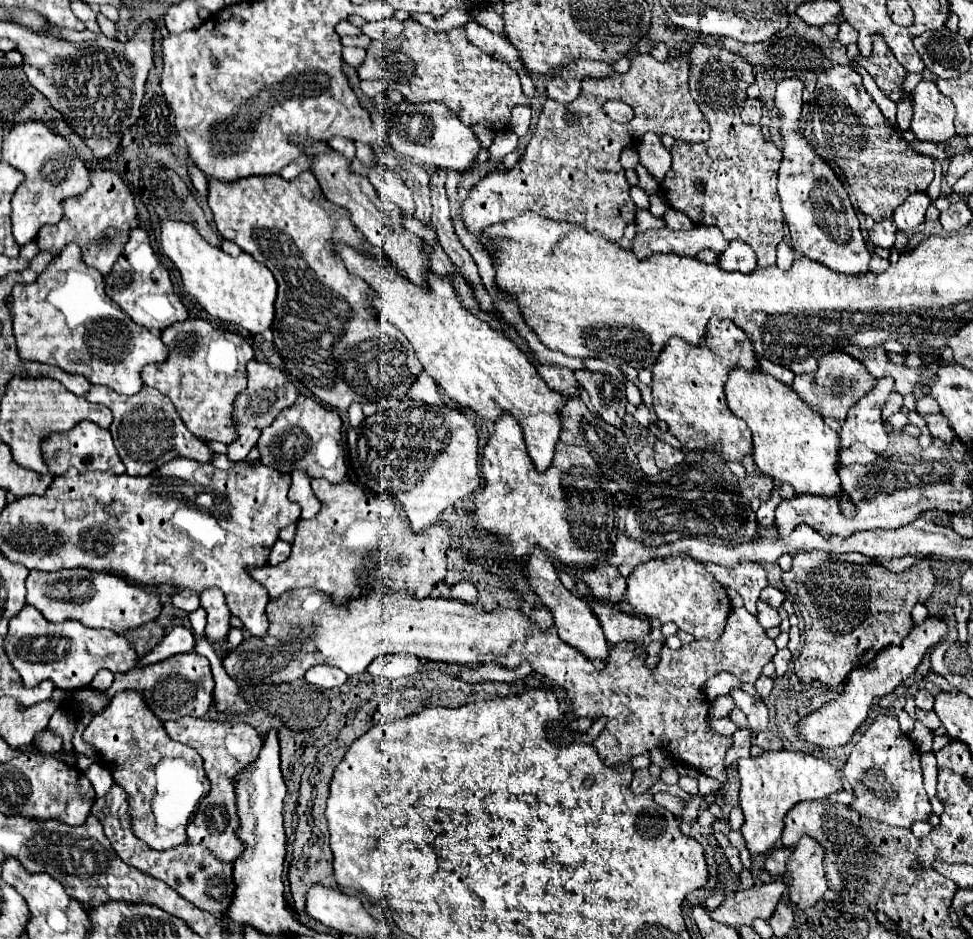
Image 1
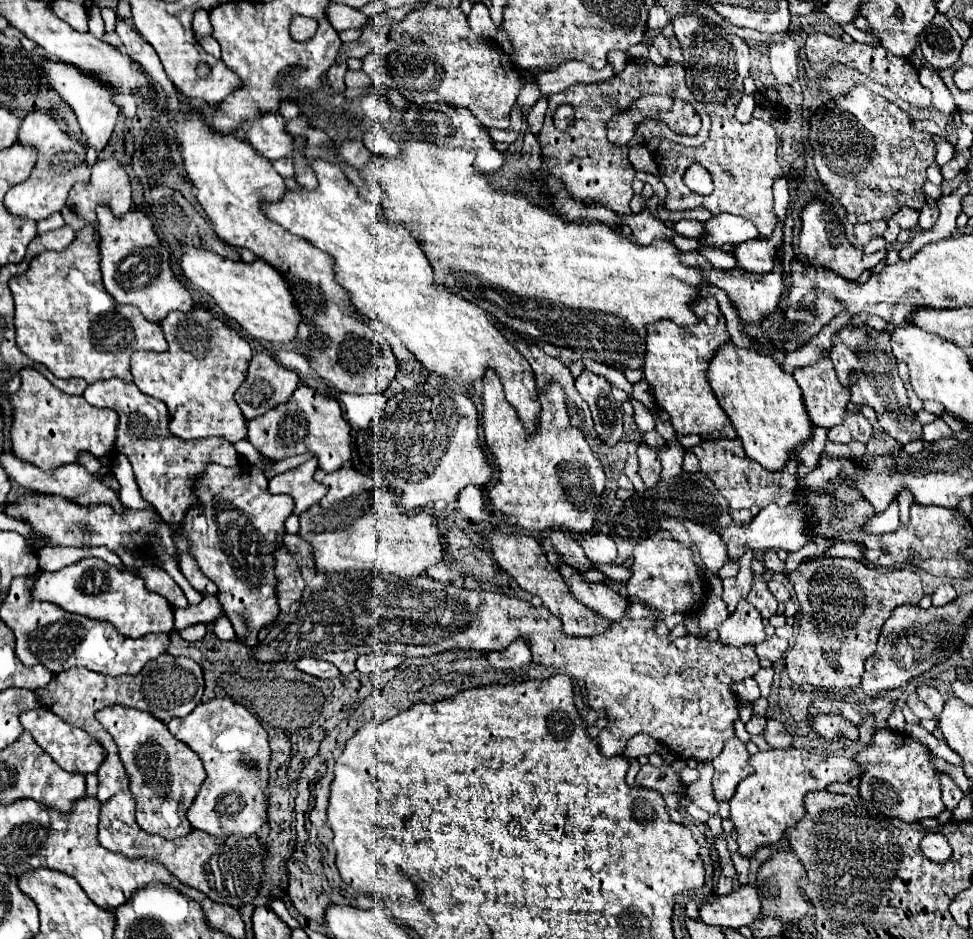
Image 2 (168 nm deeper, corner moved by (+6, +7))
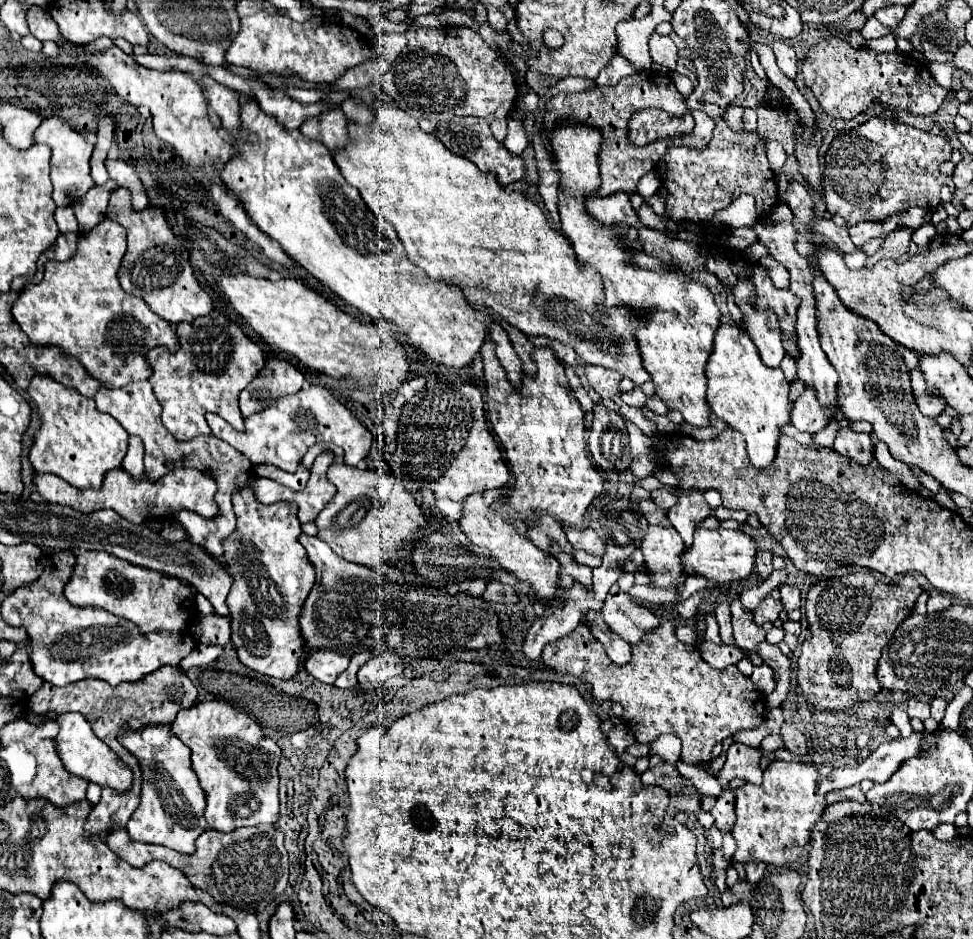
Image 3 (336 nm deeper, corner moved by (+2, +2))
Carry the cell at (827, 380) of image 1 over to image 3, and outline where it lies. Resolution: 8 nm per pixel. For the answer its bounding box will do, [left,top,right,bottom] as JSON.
[791,387,841,433]

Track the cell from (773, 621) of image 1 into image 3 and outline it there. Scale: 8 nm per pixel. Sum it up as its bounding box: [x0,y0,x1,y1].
[753,595,783,625]

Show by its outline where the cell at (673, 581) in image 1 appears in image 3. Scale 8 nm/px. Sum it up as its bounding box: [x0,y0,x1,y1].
[641,527,689,593]

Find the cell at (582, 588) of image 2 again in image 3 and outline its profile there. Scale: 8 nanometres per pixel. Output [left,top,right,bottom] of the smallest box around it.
[561,557,591,589]

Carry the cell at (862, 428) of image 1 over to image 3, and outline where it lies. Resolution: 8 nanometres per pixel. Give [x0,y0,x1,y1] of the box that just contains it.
[833,429,873,465]

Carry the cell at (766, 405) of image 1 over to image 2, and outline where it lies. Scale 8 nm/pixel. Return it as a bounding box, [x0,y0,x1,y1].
[707,342,813,472]

